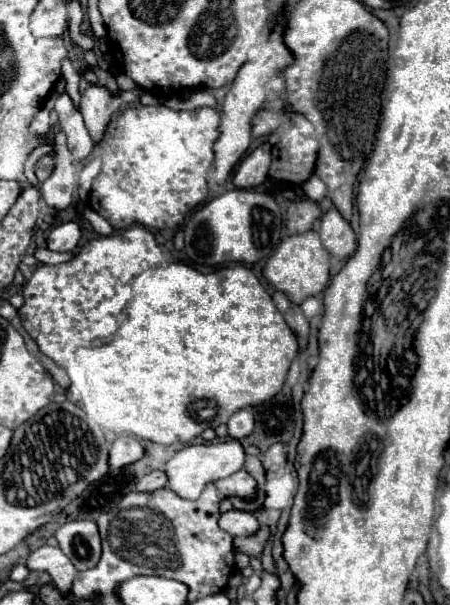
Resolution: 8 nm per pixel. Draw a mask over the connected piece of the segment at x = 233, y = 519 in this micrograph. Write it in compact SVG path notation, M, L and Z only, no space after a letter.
M231 509L221 513L219 527L227 531L231 537L245 537L245 535L253 535L259 529L259 521L249 511Z

